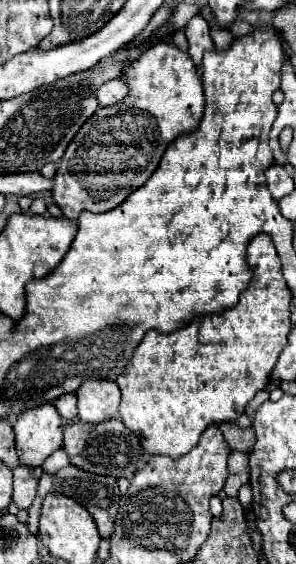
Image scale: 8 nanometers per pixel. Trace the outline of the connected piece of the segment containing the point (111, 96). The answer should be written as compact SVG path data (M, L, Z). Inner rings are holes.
M110 80L96 90L100 106L112 106L128 96L128 84L124 80Z

